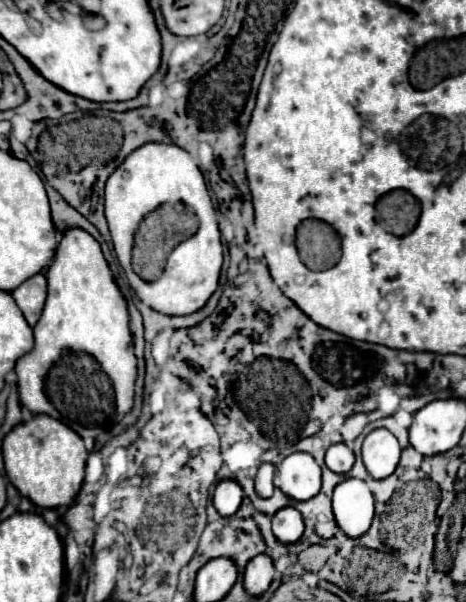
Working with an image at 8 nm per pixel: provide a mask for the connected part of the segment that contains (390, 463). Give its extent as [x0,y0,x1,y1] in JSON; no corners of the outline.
[362,430,400,480]

